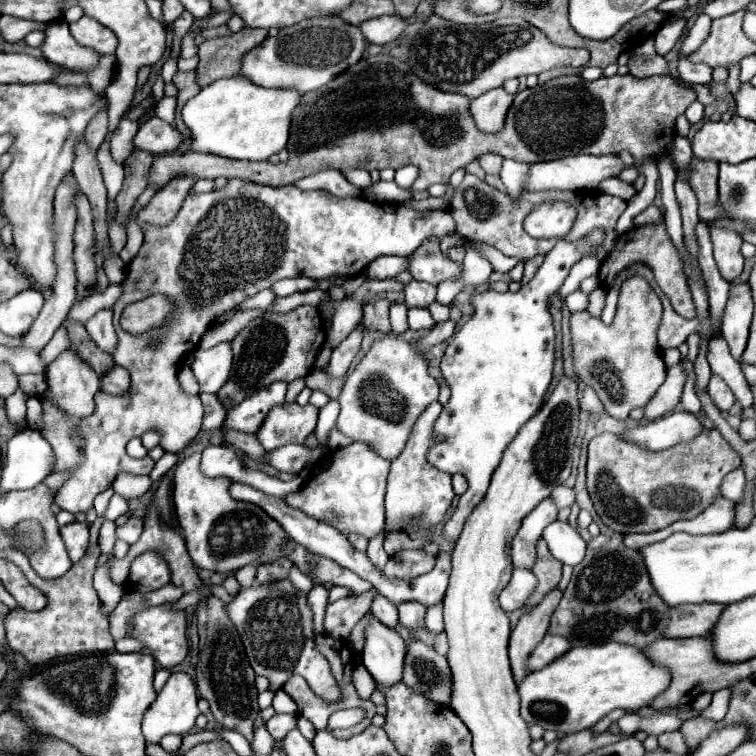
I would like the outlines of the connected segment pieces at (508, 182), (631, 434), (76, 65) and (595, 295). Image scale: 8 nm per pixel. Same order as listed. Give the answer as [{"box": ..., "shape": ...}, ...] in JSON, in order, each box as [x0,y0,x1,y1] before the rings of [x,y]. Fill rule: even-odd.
[{"box":[501,160,531,200],"shape":[[[505,160],[503,162],[503,170],[501,170],[501,180],[511,196],[511,200],[519,200],[525,192],[525,180],[529,174],[531,164],[523,164],[523,162],[515,162],[515,160]]]},{"box":[621,412,705,450],"shape":[[[669,412],[667,416],[639,424],[635,430],[625,432],[621,438],[633,444],[639,444],[641,448],[653,448],[653,450],[665,450],[679,442],[689,442],[695,436],[699,436],[705,428],[699,424],[699,420],[689,412]]]},{"box":[39,20,99,72],"shape":[[[55,20],[47,24],[45,40],[39,46],[39,50],[49,62],[63,64],[75,72],[77,70],[89,72],[95,66],[95,60],[99,60],[97,52],[91,52],[89,48],[83,48],[77,44],[65,20]]]},{"box":[589,288,605,318],"shape":[[[595,288],[589,294],[589,312],[599,318],[601,312],[603,312],[603,306],[605,306],[605,290],[603,288]]]}]

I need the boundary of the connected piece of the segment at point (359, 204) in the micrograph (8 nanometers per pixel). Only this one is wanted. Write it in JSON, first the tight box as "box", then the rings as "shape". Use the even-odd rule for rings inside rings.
{"box":[41,178,455,514],"shape":[[[229,178],[221,190],[199,196],[189,194],[169,226],[147,230],[139,254],[127,266],[125,294],[113,306],[113,324],[119,338],[113,358],[129,370],[129,390],[123,396],[99,390],[95,394],[97,408],[87,418],[59,412],[49,390],[41,398],[41,436],[53,448],[53,470],[69,470],[69,478],[61,486],[61,492],[57,492],[55,504],[73,514],[87,512],[95,496],[109,488],[119,472],[149,474],[155,462],[148,455],[139,460],[131,458],[125,446],[131,438],[151,428],[161,432],[161,448],[165,452],[183,450],[199,434],[203,404],[199,396],[191,396],[181,388],[177,374],[185,356],[199,346],[201,336],[213,324],[215,314],[231,310],[245,296],[255,296],[283,278],[309,276],[321,280],[329,276],[357,276],[375,256],[407,258],[425,238],[443,238],[447,232],[455,232],[455,222],[447,210],[417,212],[393,204],[373,204],[363,198],[341,200],[323,190],[301,192],[293,184],[271,188]],[[143,272],[155,272],[157,276],[147,292],[137,288]],[[155,292],[177,302],[175,320],[141,336],[123,332],[119,326],[123,308]],[[75,430],[85,438],[83,452],[71,442]]]}

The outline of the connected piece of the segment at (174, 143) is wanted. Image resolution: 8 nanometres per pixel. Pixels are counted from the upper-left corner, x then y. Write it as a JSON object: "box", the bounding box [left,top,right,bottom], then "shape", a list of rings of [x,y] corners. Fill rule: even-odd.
{"box":[133,116,183,154],"shape":[[[153,116],[149,122],[145,122],[139,128],[133,146],[153,154],[171,154],[179,150],[181,142],[183,142],[183,134],[175,126]]]}

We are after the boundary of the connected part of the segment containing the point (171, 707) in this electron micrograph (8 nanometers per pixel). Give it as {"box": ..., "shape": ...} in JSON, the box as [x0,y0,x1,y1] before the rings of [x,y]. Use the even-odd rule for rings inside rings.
{"box":[143,672,201,744],"shape":[[[171,672],[167,684],[159,692],[155,704],[149,708],[147,716],[143,718],[143,736],[147,744],[159,744],[165,734],[187,734],[193,730],[197,716],[201,714],[197,708],[197,686],[187,672]]]}

